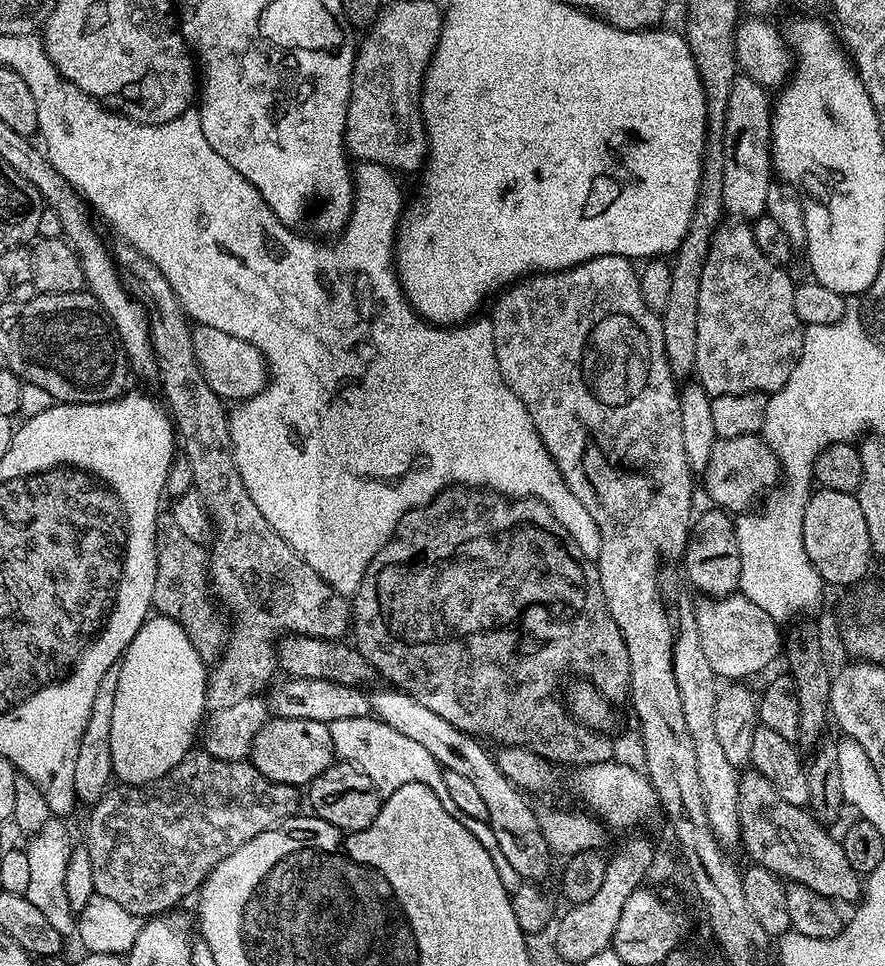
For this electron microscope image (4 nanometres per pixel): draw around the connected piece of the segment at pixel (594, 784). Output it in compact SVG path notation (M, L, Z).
M611 759L601 764L591 764L575 769L576 790L589 804L587 807L600 817L605 825L613 824L616 828L632 828L635 824L650 819L652 815L657 815L656 791L648 781L647 775L639 767L636 769L628 764L616 763L615 759Z

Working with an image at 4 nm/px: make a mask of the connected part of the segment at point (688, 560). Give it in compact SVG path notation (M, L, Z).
M709 507L709 512L704 512L695 517L691 533L688 538L688 549L684 551L682 565L688 580L704 592L705 597L719 598L731 596L740 587L740 571L742 558L738 554L738 538L734 527L734 520L723 508Z

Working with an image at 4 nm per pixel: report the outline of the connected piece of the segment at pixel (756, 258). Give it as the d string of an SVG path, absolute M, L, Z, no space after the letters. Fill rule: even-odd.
M730 220L712 236L710 250L700 271L698 286L698 347L694 353L694 376L711 397L726 394L782 390L804 349L804 329L794 310L797 285L788 277L787 267L770 262L754 241L751 225Z

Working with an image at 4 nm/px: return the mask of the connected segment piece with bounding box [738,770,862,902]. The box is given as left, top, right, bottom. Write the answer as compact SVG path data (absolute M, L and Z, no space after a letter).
M755 770L745 771L740 777L740 793L738 794L738 814L740 815L740 843L743 851L748 851L749 861L752 864L761 864L766 870L770 870L776 876L793 884L801 884L826 899L833 902L840 900L859 901L862 896L862 876L855 872L846 862L843 843L831 836L829 829L821 824L807 807L799 808L790 806L790 802L784 801L774 790L770 781Z

